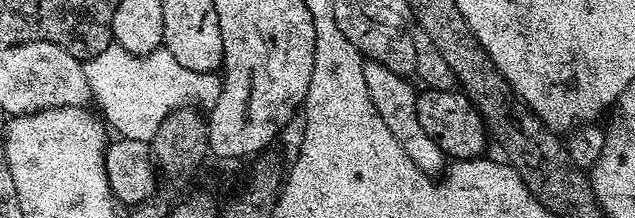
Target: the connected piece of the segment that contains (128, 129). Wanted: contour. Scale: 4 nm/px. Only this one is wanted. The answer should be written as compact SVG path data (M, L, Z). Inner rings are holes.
M110 46L84 64L84 73L91 99L100 103L107 127L125 140L151 142L160 123L171 112L195 105L195 100L202 99L208 92L205 73L180 65L174 54L163 46L145 56L135 56L119 46Z

